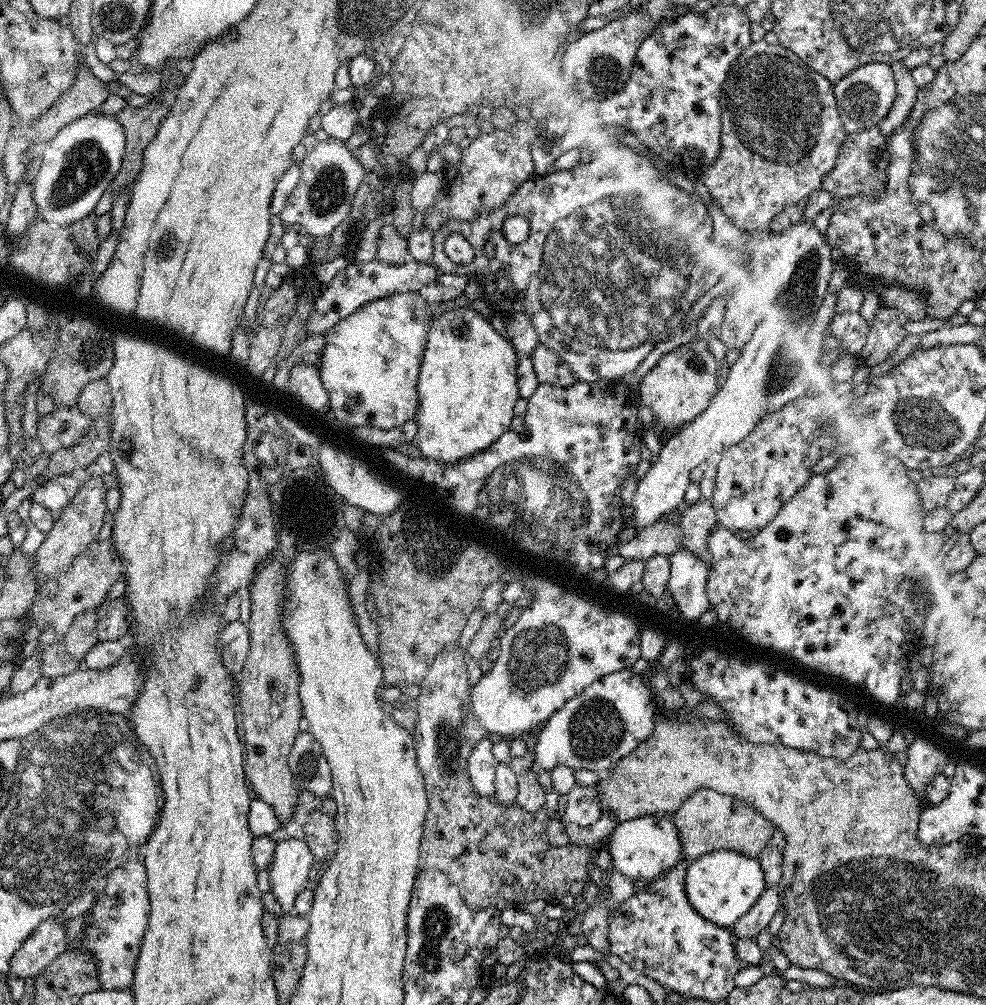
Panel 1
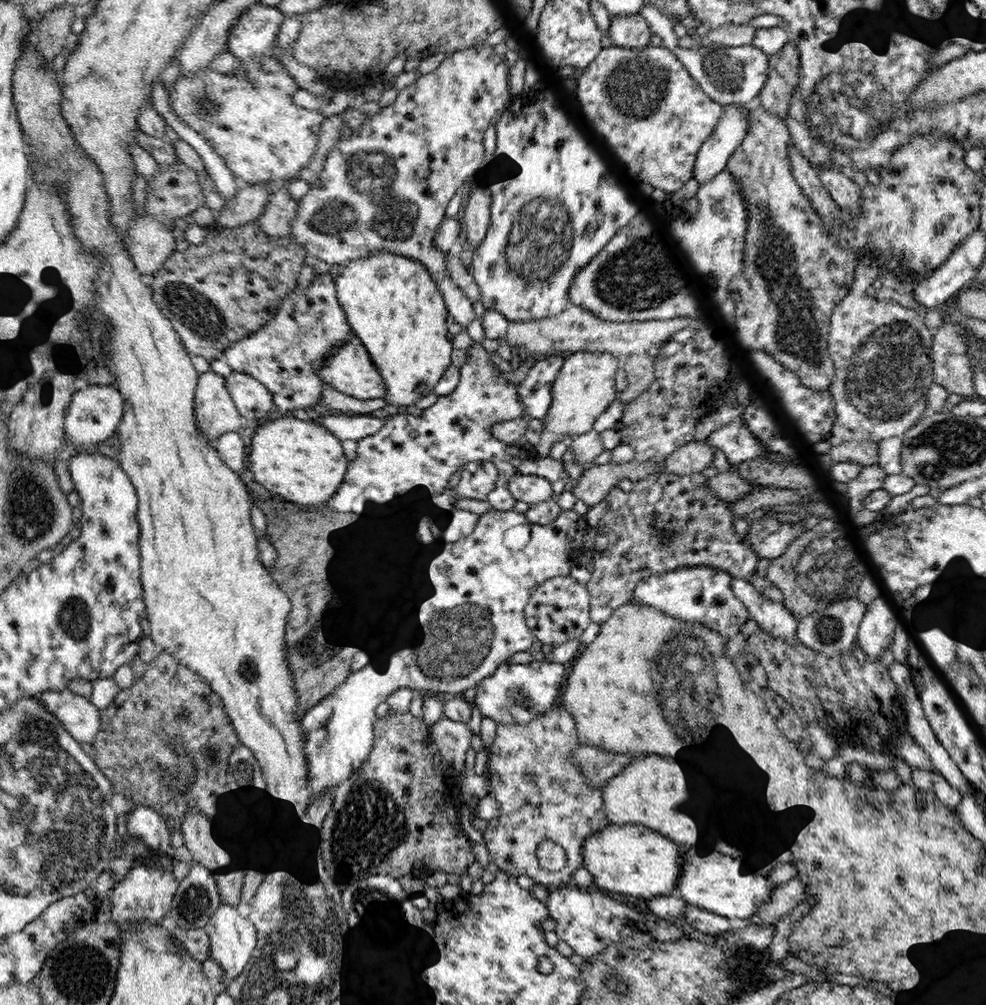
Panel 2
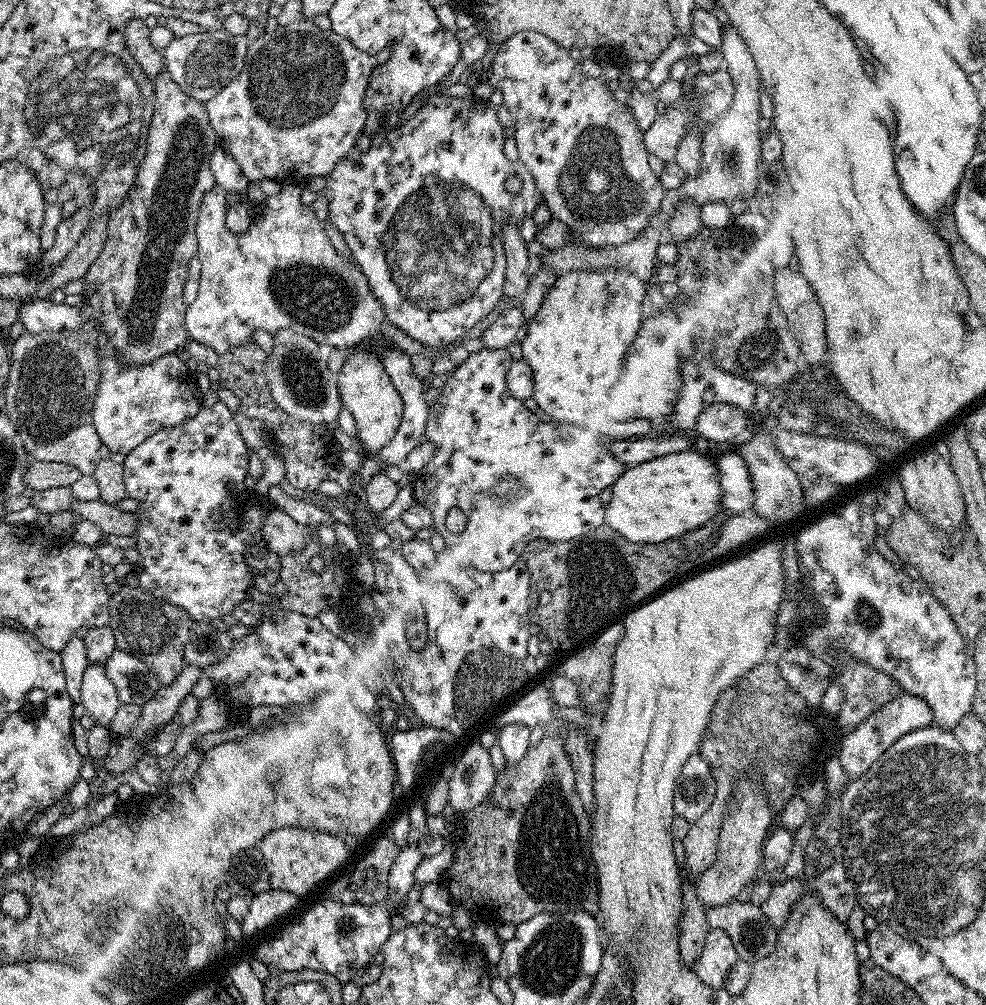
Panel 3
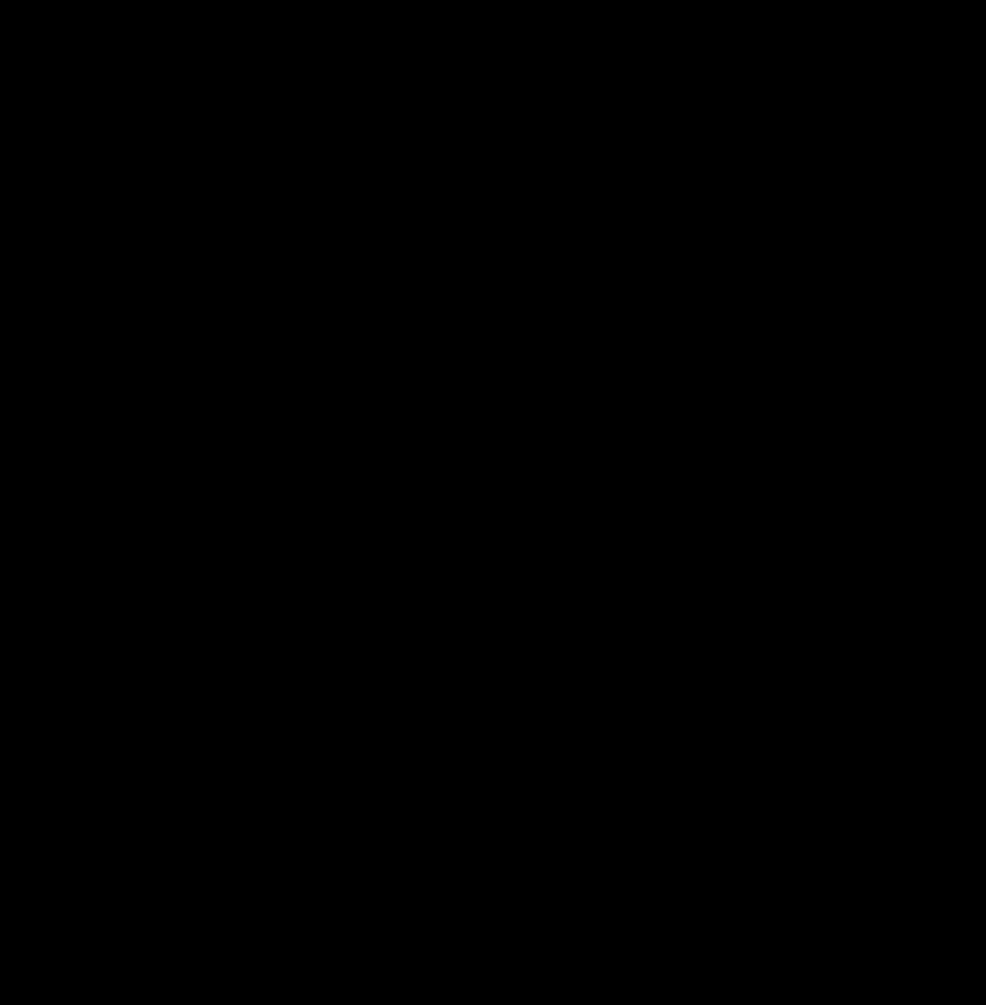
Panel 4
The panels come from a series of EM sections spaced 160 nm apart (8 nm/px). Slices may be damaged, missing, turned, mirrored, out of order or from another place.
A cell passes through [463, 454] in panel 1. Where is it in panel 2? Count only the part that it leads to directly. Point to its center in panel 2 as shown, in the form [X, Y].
[395, 308]

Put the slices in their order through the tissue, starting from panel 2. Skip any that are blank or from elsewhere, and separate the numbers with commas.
2, 3, 1

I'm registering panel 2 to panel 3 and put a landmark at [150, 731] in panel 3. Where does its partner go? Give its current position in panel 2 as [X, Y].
[833, 690]

